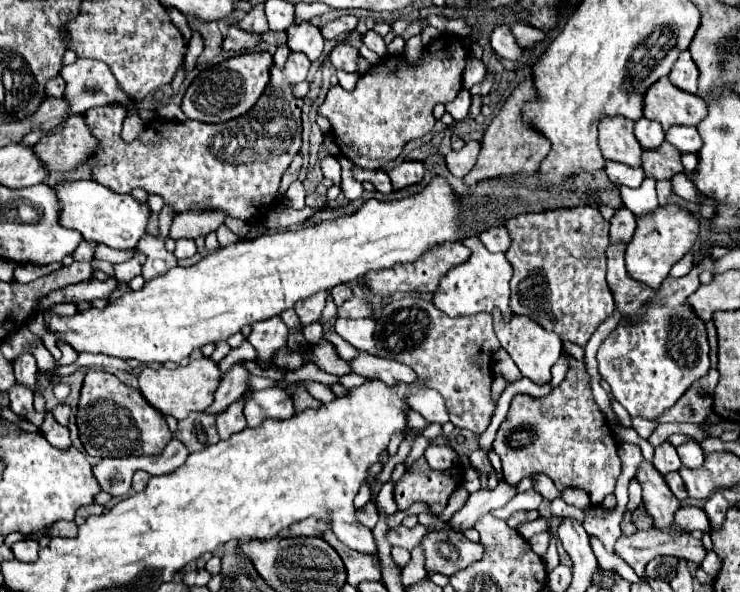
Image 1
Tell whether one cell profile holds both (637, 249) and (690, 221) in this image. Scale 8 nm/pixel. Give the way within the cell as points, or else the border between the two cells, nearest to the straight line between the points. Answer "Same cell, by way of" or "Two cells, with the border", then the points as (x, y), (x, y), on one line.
Same cell, by way of (664, 240), (664, 228)

